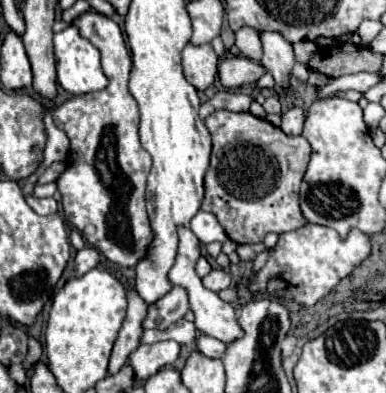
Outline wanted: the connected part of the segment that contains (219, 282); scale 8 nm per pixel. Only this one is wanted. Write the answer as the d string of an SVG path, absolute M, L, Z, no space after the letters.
M211 269L211 273L203 277L203 285L211 291L223 291L229 287L229 283L231 283L231 277L223 269Z

